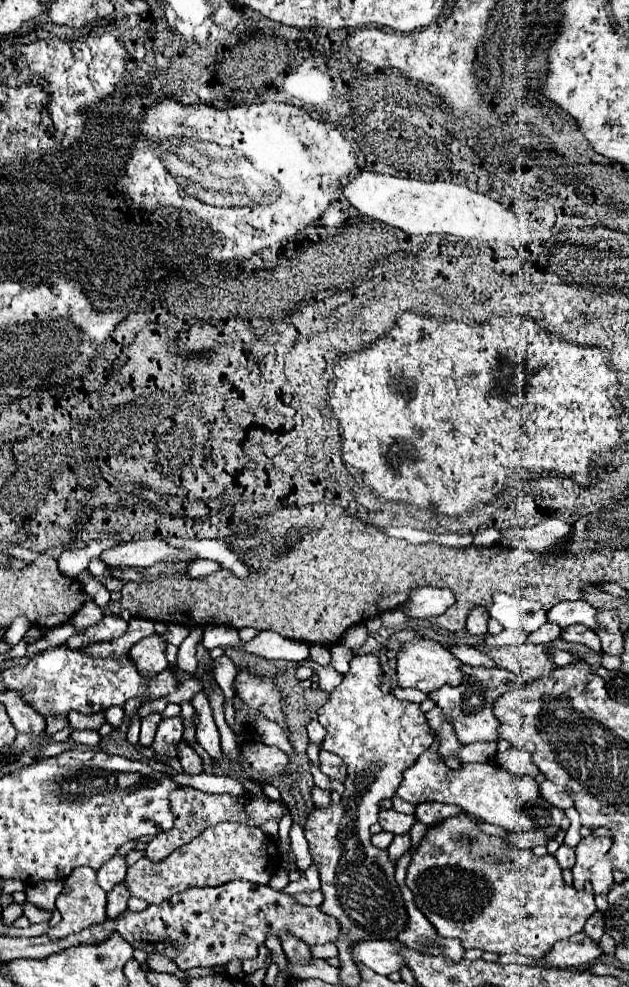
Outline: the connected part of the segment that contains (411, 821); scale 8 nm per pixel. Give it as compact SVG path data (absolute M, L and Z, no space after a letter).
M380 810L380 818L378 818L382 830L392 832L392 834L408 834L412 830L412 826L416 824L416 816L408 816L408 814L400 814L396 810Z

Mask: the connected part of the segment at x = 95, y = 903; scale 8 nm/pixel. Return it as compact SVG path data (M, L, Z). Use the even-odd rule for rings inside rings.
M86 866L74 868L72 874L64 880L64 890L56 898L56 908L62 914L62 920L48 930L48 938L50 940L60 940L60 938L66 938L70 934L78 934L84 928L92 928L96 924L104 924L108 920L106 910L104 910L106 908L106 892L98 886L96 872L86 868Z

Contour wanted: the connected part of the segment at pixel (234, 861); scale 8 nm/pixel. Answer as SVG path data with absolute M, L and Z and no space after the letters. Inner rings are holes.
M222 822L218 826L206 828L190 844L174 850L162 862L150 862L146 858L138 860L128 868L126 888L132 896L146 900L148 904L160 904L172 894L184 892L192 886L222 886L232 880L248 880L254 884L268 884L270 876L278 868L278 844L260 828L246 824Z

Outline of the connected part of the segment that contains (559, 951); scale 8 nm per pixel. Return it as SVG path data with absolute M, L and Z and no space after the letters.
M578 932L572 938L566 938L566 940L560 940L558 944L554 944L554 948L550 952L546 952L546 956L542 956L542 960L538 960L538 966L570 968L570 966L588 964L594 958L598 958L600 954L602 952L600 952L598 944L592 942L584 932Z

